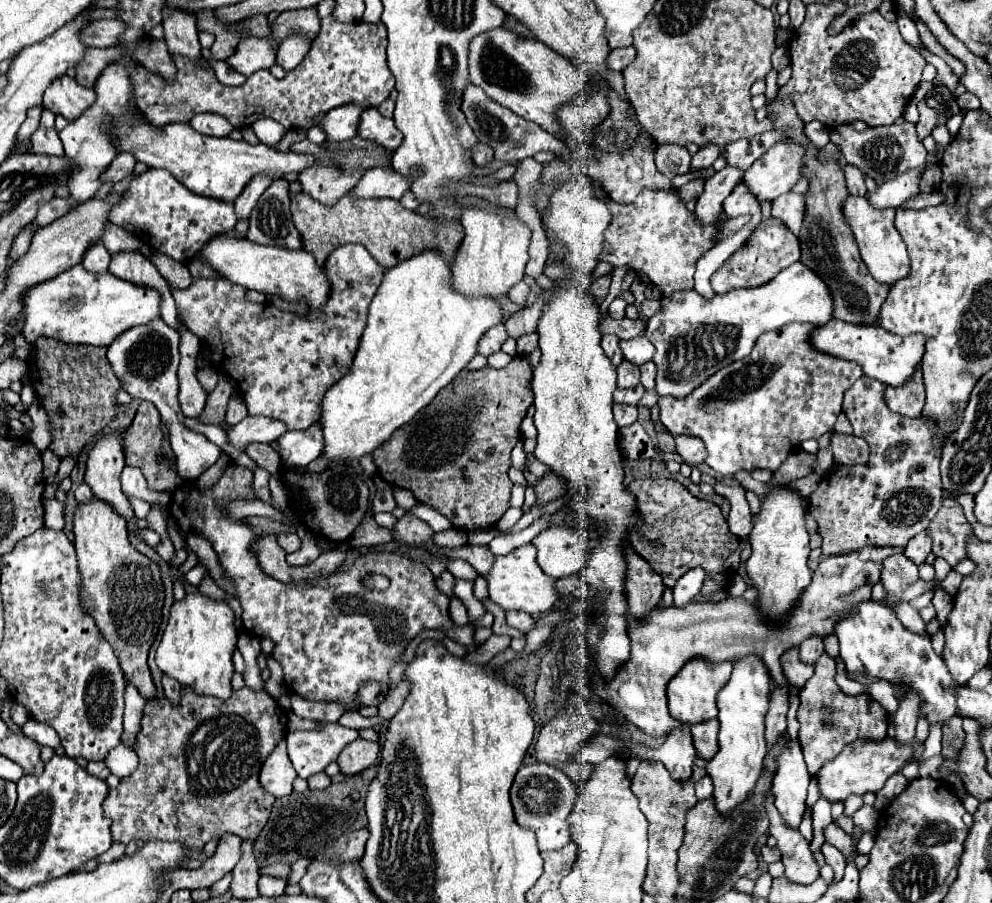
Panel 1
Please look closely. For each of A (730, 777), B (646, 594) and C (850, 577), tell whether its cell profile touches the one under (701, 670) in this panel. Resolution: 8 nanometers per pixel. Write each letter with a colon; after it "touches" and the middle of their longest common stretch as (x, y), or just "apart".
A: touches (721, 689)
B: apart
C: touches (666, 694)

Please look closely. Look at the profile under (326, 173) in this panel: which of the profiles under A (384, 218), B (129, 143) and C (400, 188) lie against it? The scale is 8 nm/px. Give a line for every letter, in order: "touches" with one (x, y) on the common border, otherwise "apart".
A: touches (320, 202)
B: touches (310, 166)
C: touches (356, 182)

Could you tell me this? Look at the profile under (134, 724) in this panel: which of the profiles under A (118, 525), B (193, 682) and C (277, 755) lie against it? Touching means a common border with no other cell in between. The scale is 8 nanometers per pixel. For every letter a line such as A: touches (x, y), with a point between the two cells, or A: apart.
A: touches (137, 690)
B: apart
C: apart

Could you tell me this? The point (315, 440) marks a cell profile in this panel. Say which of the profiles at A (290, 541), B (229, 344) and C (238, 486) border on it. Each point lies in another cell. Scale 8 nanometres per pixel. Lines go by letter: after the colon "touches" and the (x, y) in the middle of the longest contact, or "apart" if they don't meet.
A: apart
B: touches (303, 429)
C: apart

